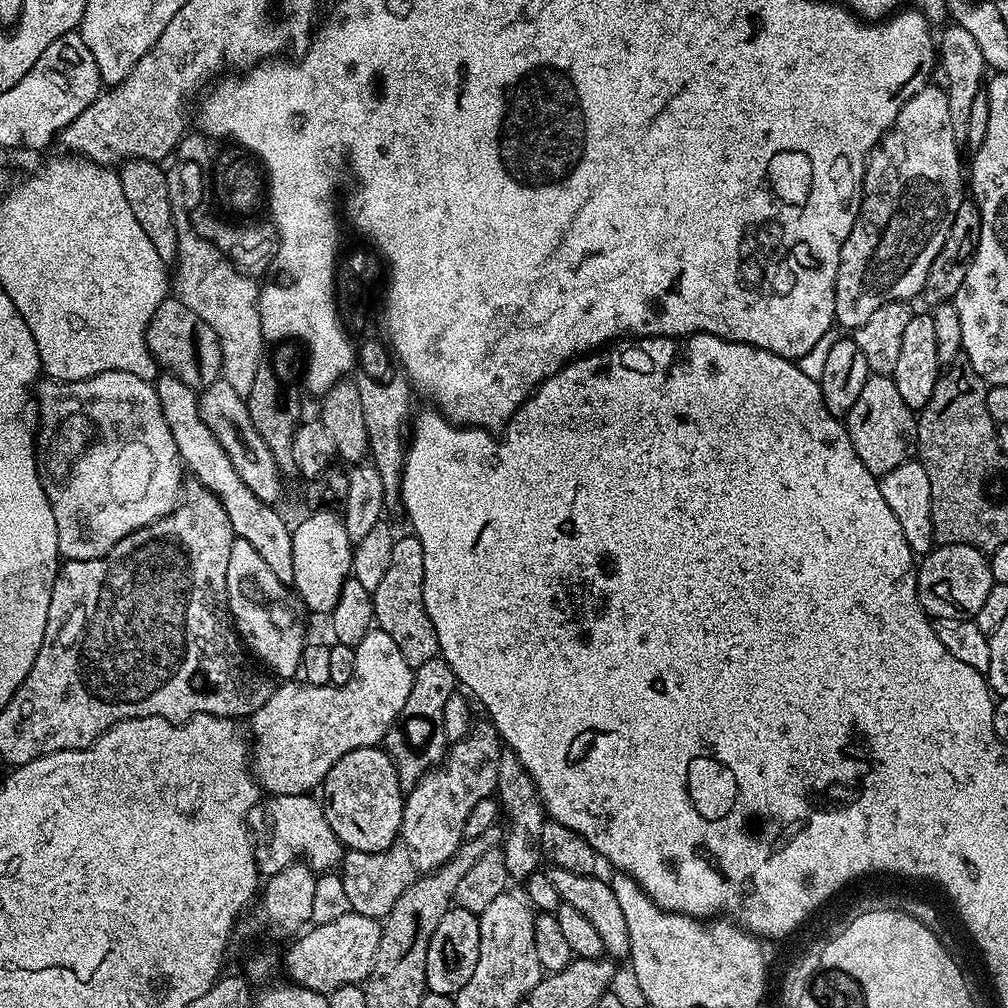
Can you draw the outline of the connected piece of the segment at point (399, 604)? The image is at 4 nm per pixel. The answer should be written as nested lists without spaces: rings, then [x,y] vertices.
[[[415,534],[400,536],[394,542],[394,554],[390,554],[390,566],[386,575],[372,594],[372,615],[375,623],[390,638],[394,638],[394,646],[402,650],[402,658],[413,666],[437,659],[440,647],[434,630],[434,622],[430,622],[430,614],[426,614],[424,605],[424,551],[422,542]]]

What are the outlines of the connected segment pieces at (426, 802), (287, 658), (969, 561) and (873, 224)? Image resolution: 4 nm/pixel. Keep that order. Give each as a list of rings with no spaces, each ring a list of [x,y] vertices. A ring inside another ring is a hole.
[[[477,719],[466,735],[449,747],[442,763],[422,777],[405,795],[399,839],[410,850],[410,858],[417,873],[435,872],[459,850],[460,844],[465,839],[464,823],[466,818],[470,818],[470,810],[479,800],[495,793],[502,741],[491,719],[483,719]]]
[[[230,558],[228,611],[232,613],[241,641],[250,646],[251,655],[265,669],[271,670],[277,677],[280,675],[280,678],[292,678],[300,672],[300,659],[306,643],[306,609],[289,585],[282,582],[272,584],[272,576],[264,576],[264,568],[248,568],[244,558]]]
[[[940,544],[933,547],[932,551],[919,561],[916,576],[916,592],[929,617],[938,620],[975,617],[994,583],[988,561],[989,557],[981,549],[969,544]]]
[[[925,86],[915,92],[902,106],[898,118],[892,123],[892,127],[881,138],[879,144],[868,156],[868,165],[864,168],[864,182],[862,185],[862,199],[860,201],[860,213],[846,238],[846,242],[840,251],[840,261],[838,262],[838,274],[836,275],[836,318],[835,323],[840,324],[848,330],[855,330],[878,310],[878,306],[886,306],[890,302],[899,300],[911,301],[911,296],[919,297],[924,290],[924,283],[930,274],[930,266],[934,258],[938,258],[938,250],[942,250],[942,242],[950,234],[950,222],[954,222],[954,214],[958,214],[958,206],[962,199],[960,193],[960,148],[954,130],[950,126],[950,106],[948,105],[948,93],[943,87],[931,88]]]

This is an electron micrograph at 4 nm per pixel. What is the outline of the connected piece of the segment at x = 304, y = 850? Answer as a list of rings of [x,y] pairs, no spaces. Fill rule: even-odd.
[[[271,794],[265,795],[263,799],[256,803],[248,812],[248,831],[252,833],[252,842],[256,850],[256,867],[265,877],[272,877],[278,874],[284,867],[288,867],[291,864],[299,861],[301,857],[306,863],[315,870],[317,873],[331,872],[339,869],[345,854],[345,847],[340,843],[339,838],[334,834],[334,830],[330,830],[330,822],[326,822],[324,817],[324,809],[319,799],[314,800],[313,795],[305,794],[302,796],[273,796]]]

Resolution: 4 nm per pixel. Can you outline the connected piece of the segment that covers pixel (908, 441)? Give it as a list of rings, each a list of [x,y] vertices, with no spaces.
[[[869,375],[866,386],[862,386],[862,394],[858,394],[858,402],[854,402],[854,406],[848,411],[846,417],[853,457],[860,460],[862,466],[866,466],[866,470],[870,470],[877,478],[894,470],[894,466],[902,466],[902,462],[906,462],[913,455],[914,445],[917,443],[917,419],[914,409],[906,406],[906,402],[902,402],[902,394],[898,394],[898,386],[892,381],[891,376]]]

